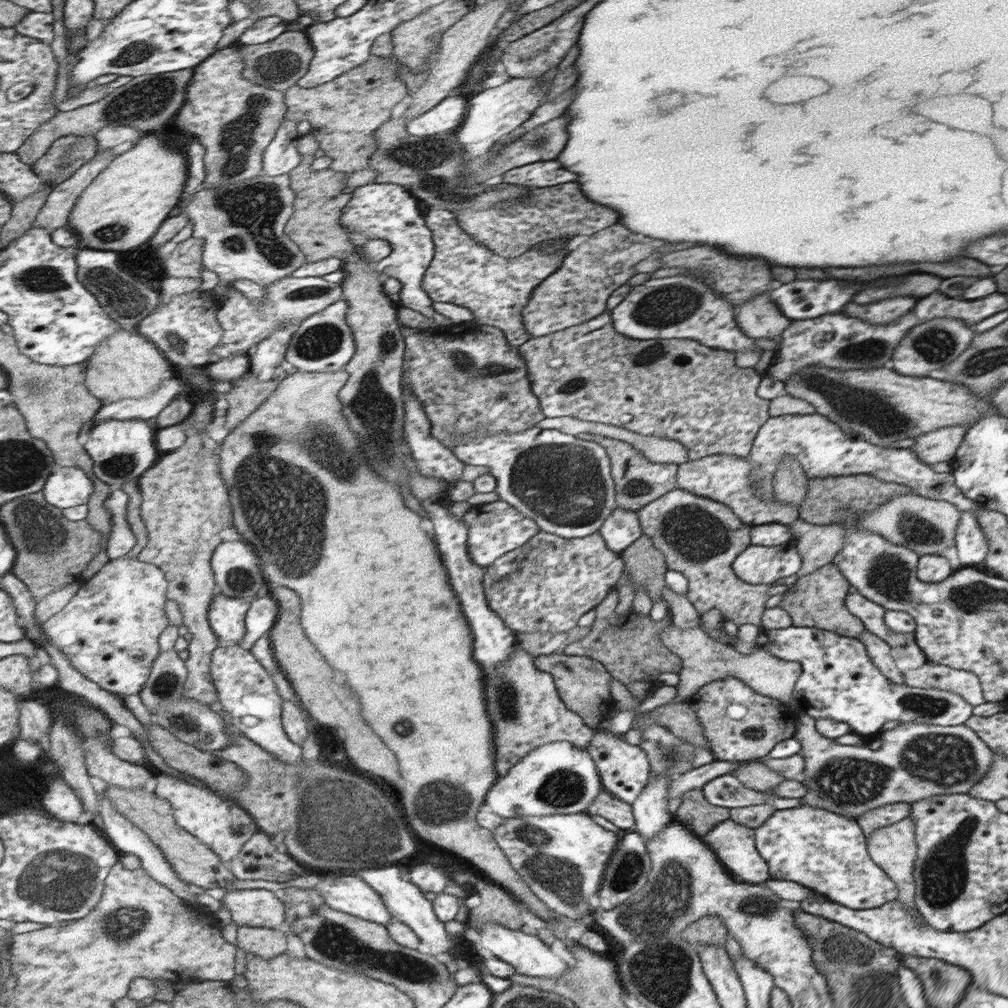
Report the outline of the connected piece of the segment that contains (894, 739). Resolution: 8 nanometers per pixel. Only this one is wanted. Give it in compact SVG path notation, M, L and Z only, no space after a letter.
M801 712L798 715L795 737L801 742L800 755L804 757L806 764L802 783L806 785L808 792L802 797L803 805L822 808L843 817L860 817L868 810L888 804L913 804L930 796L968 793L974 784L979 784L980 780L986 778L994 759L994 752L988 748L987 742L965 724L940 726L900 722L894 729L882 729L874 746L842 745L836 743L835 739L822 736L816 729L816 720Z

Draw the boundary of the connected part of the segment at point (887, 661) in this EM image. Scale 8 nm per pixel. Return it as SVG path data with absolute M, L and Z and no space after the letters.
M864 630L864 634L860 634L858 639L867 645L868 654L870 654L871 659L879 667L880 672L883 672L884 676L888 677L888 680L892 680L896 684L904 683L903 672L896 667L894 659L890 654L891 646L889 644L886 644L884 640L868 630Z

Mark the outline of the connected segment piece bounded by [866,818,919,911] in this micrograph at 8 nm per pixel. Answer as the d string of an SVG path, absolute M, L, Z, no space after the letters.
M902 819L891 826L880 828L866 837L868 852L875 862L877 862L892 880L895 880L899 888L899 900L910 907L916 909L916 882L914 876L915 860L919 856L919 848L915 842L915 825L911 819Z

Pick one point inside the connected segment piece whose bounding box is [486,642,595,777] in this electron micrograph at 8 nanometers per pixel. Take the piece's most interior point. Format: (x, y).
(529, 712)

